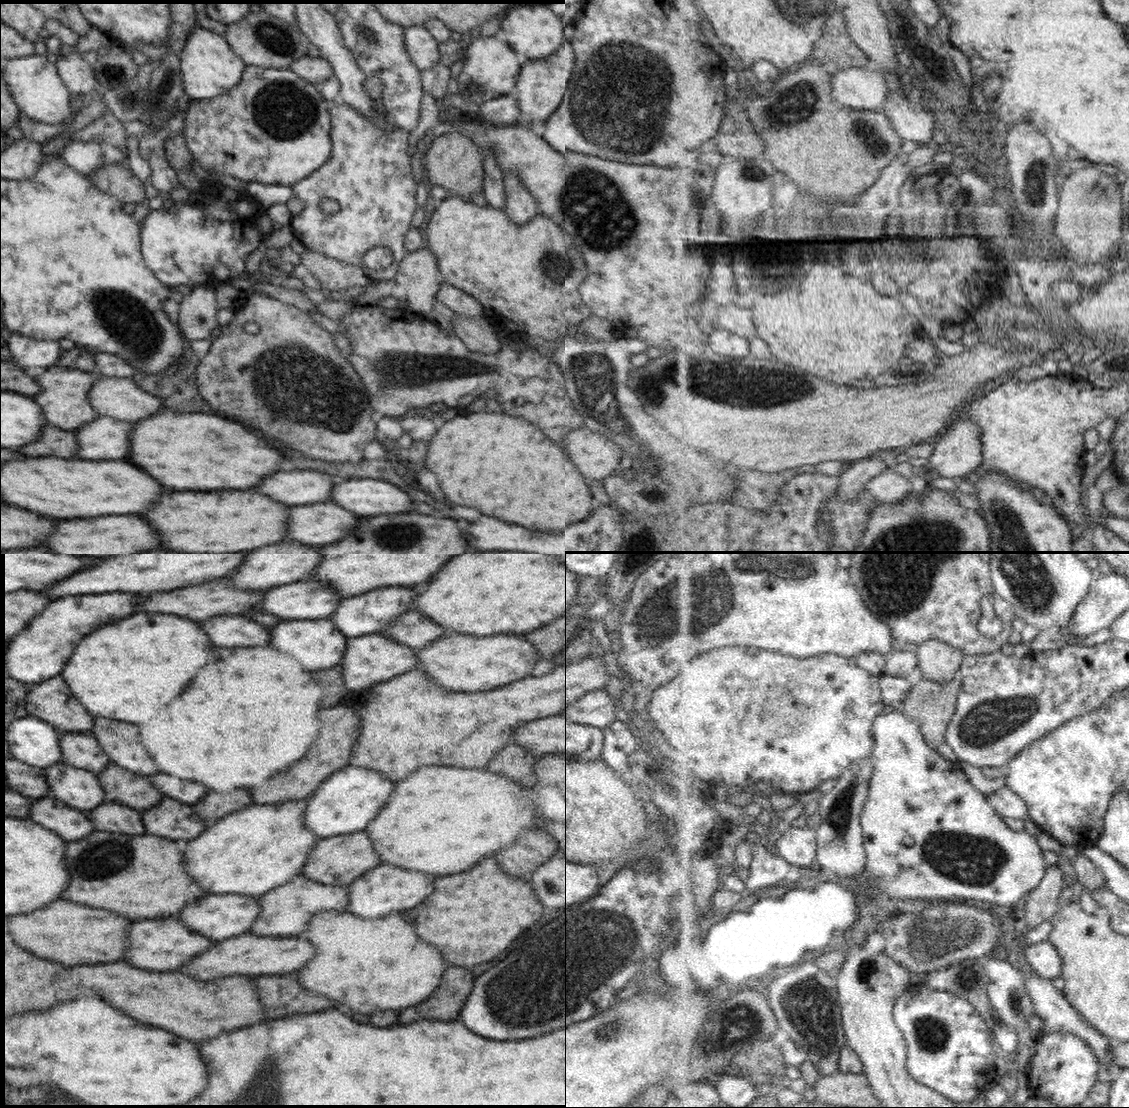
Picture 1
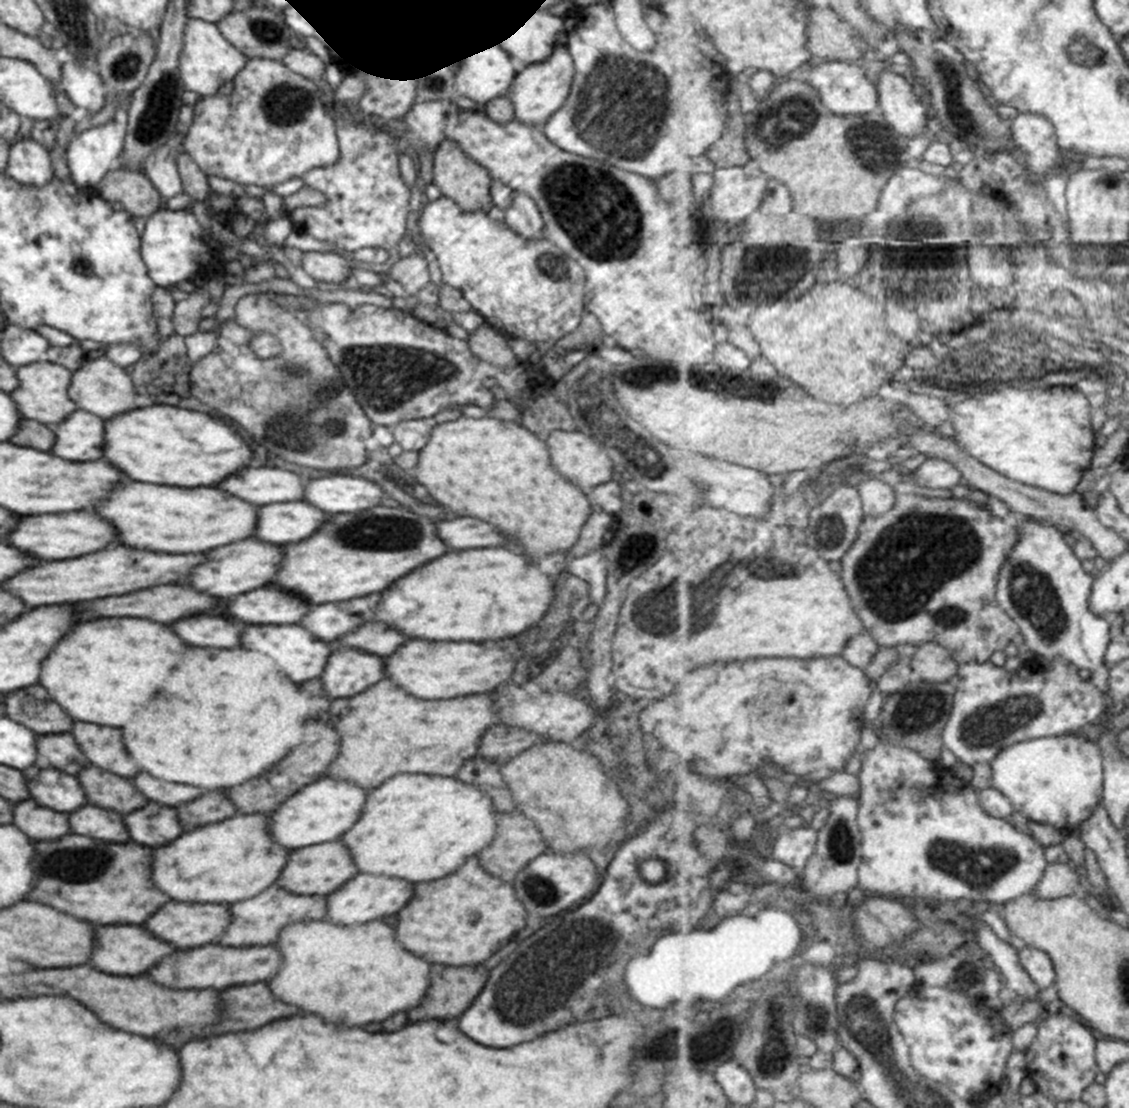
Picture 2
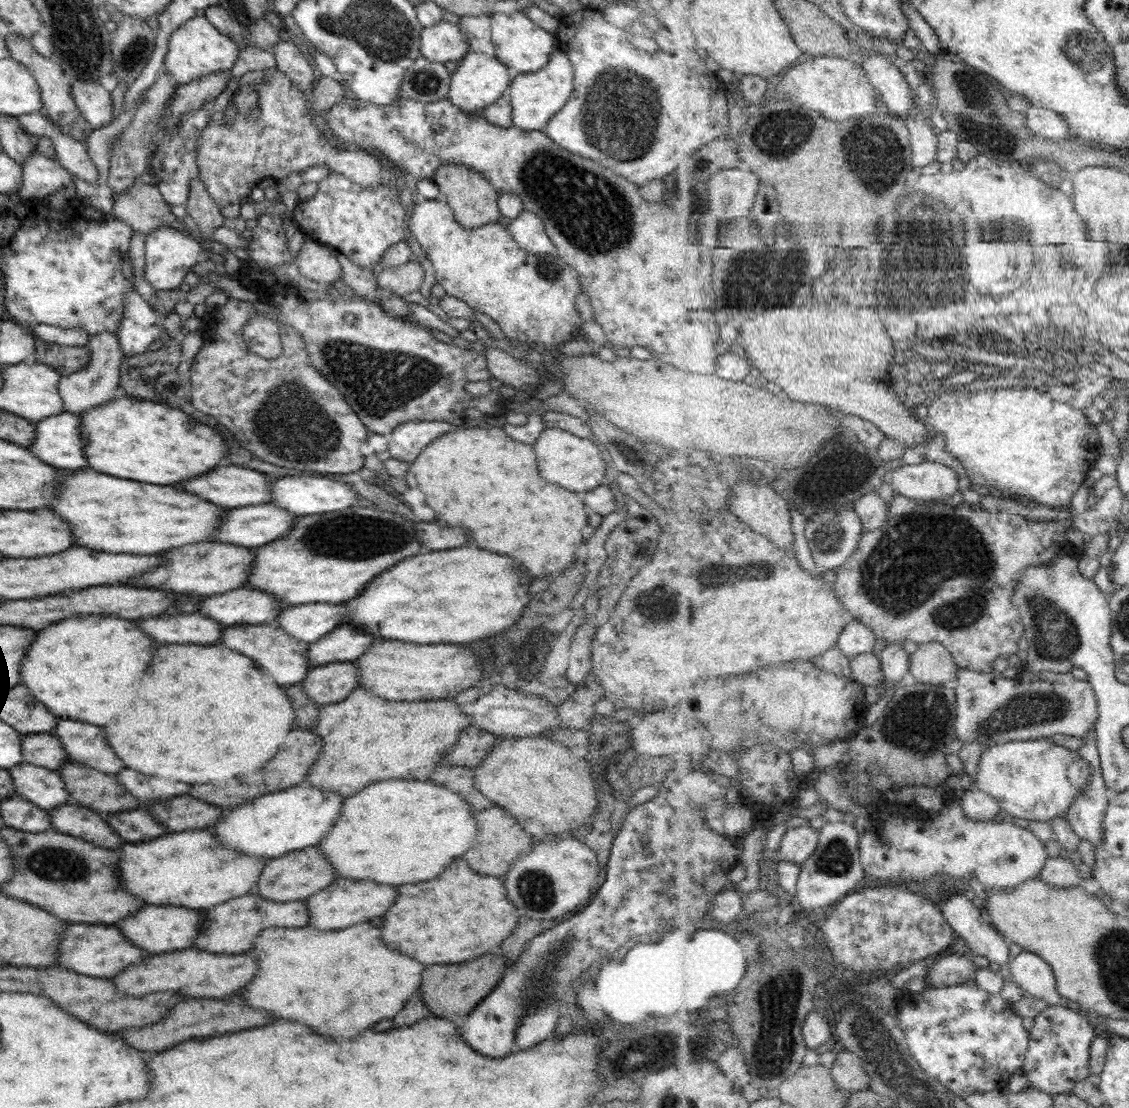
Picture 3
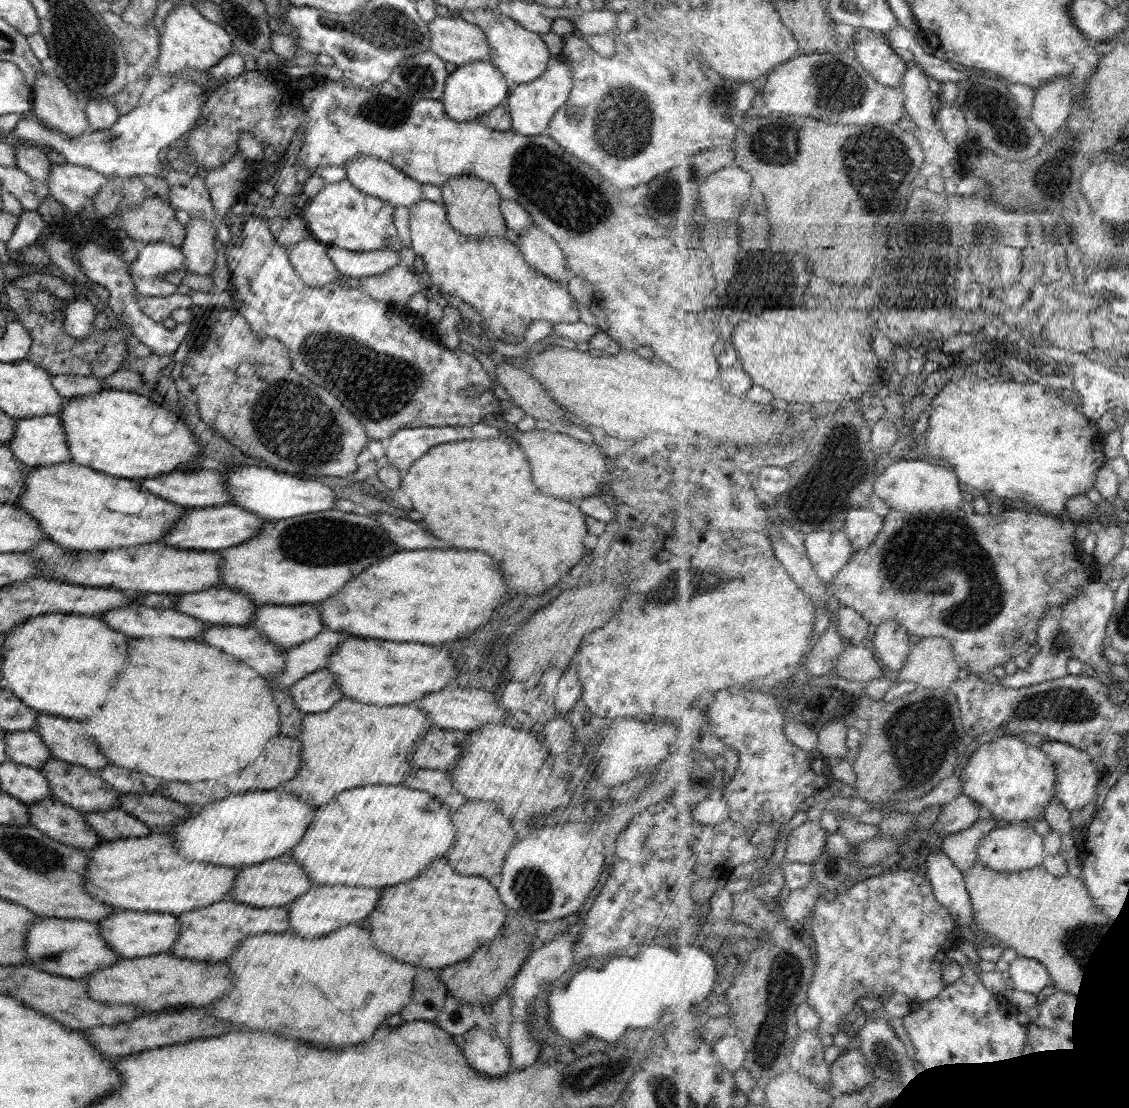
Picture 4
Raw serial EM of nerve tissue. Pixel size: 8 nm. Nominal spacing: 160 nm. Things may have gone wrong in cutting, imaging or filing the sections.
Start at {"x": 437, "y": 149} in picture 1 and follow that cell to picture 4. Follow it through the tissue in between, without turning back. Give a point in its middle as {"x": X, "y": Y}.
{"x": 471, "y": 205}

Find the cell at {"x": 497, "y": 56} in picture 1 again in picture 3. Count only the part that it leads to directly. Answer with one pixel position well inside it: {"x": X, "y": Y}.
{"x": 479, "y": 79}

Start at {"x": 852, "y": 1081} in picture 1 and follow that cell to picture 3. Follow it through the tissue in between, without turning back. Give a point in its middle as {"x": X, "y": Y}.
{"x": 813, "y": 1090}

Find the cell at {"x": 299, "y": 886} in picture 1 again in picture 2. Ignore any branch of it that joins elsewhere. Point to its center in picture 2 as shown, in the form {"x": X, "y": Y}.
{"x": 259, "y": 920}

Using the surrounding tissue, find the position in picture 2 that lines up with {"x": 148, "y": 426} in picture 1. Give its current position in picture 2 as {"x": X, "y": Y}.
{"x": 148, "y": 422}

